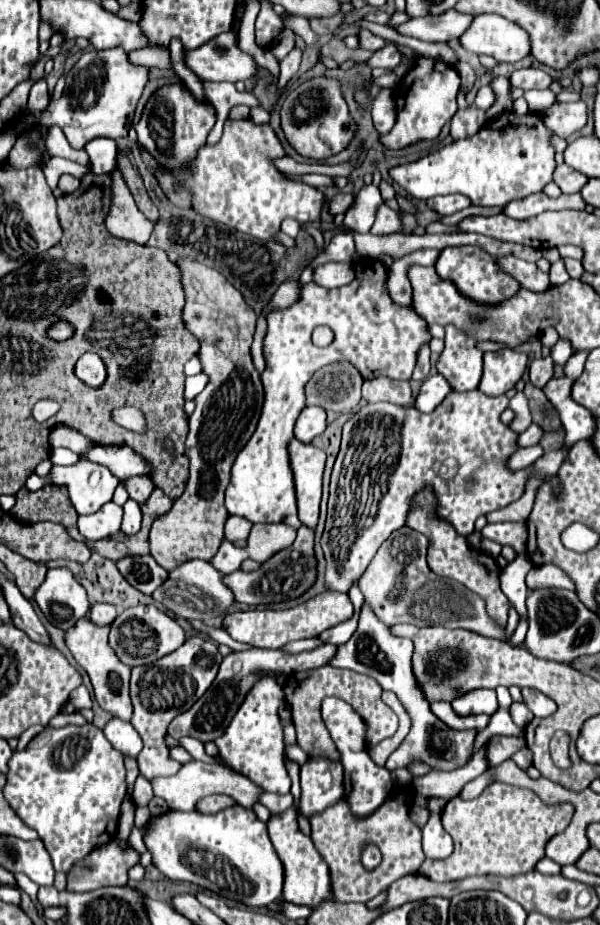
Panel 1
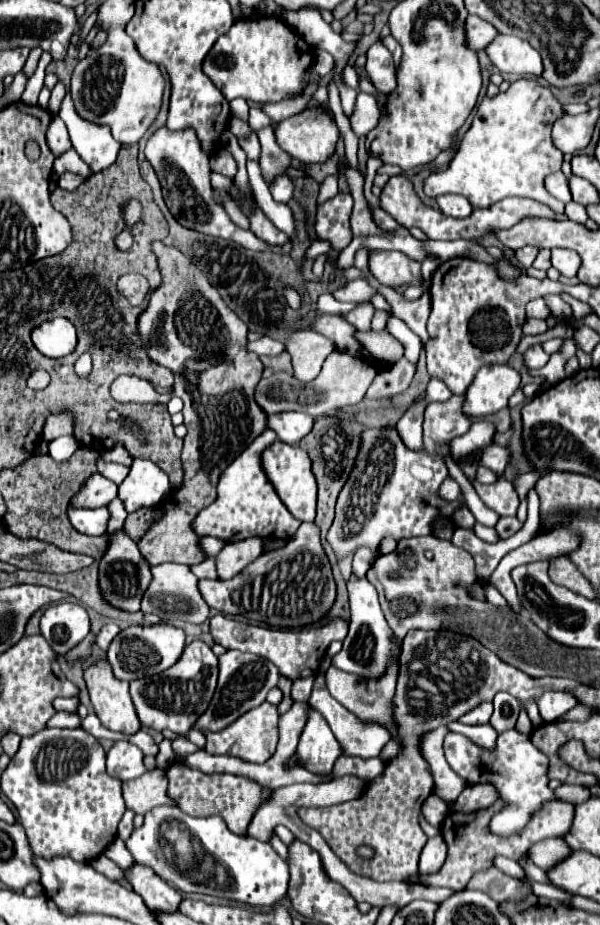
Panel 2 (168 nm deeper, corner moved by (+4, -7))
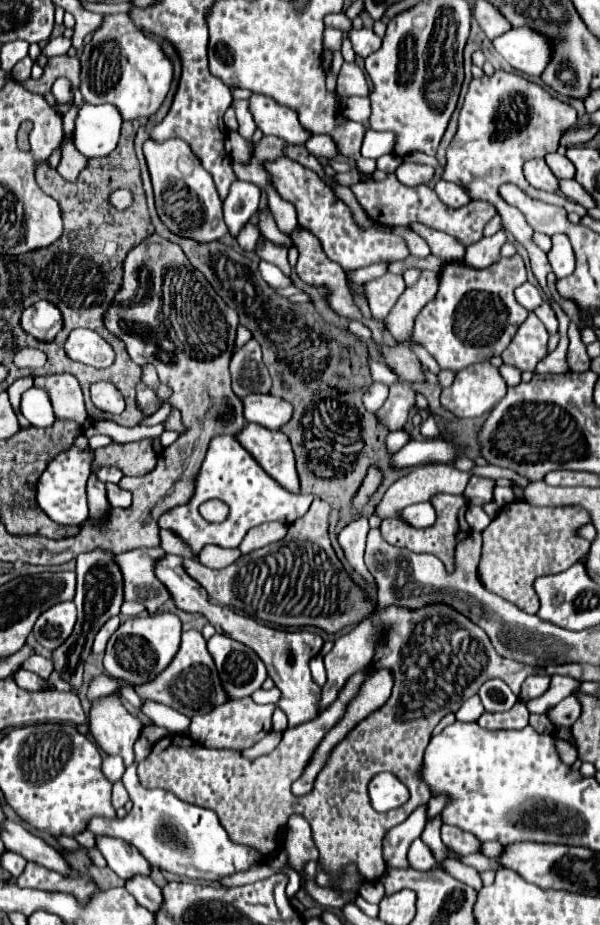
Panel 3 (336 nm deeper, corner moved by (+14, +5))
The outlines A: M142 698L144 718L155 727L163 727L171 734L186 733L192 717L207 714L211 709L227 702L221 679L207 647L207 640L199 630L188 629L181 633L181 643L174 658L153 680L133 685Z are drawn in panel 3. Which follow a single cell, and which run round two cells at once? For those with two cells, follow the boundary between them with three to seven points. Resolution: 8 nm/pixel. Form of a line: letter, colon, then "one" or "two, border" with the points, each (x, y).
A: two, border (143, 701), (150, 699), (162, 703), (183, 712), (190, 719)

